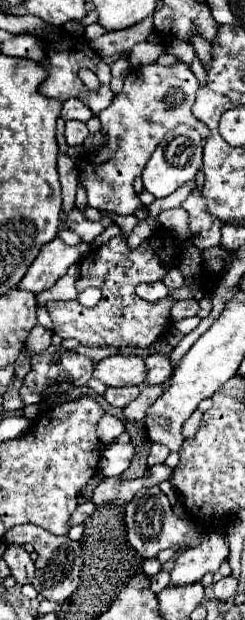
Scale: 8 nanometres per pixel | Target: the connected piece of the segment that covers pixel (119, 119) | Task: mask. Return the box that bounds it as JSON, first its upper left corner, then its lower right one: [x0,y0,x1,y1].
[78,61,210,215]

